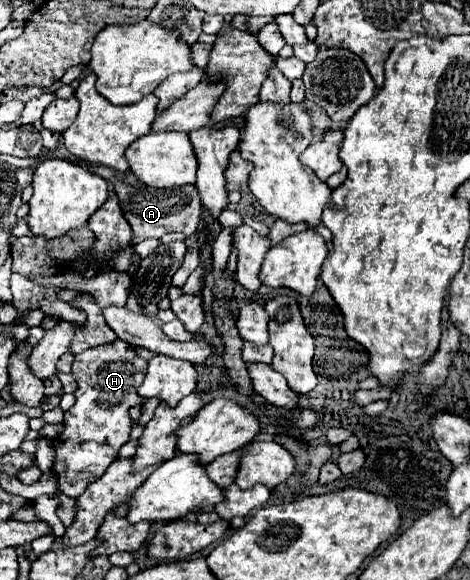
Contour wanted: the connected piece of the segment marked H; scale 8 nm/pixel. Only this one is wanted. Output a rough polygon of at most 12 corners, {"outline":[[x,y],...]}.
{"outline":[[121,339],[73,361],[77,403],[53,441],[67,497],[129,441],[147,361]]}

